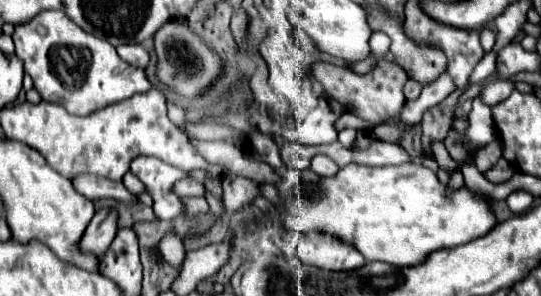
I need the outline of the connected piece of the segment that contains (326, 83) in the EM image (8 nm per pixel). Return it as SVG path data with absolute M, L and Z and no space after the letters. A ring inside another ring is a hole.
M383 61L371 73L365 73L365 75L357 75L355 71L351 71L347 67L343 69L343 67L331 65L331 63L315 63L311 73L317 77L317 81L321 83L321 87L325 89L325 93L329 97L337 99L341 105L353 105L353 109L355 109L353 113L371 123L383 123L385 119L399 115L401 107L405 105L403 85L405 85L407 77L393 63Z

